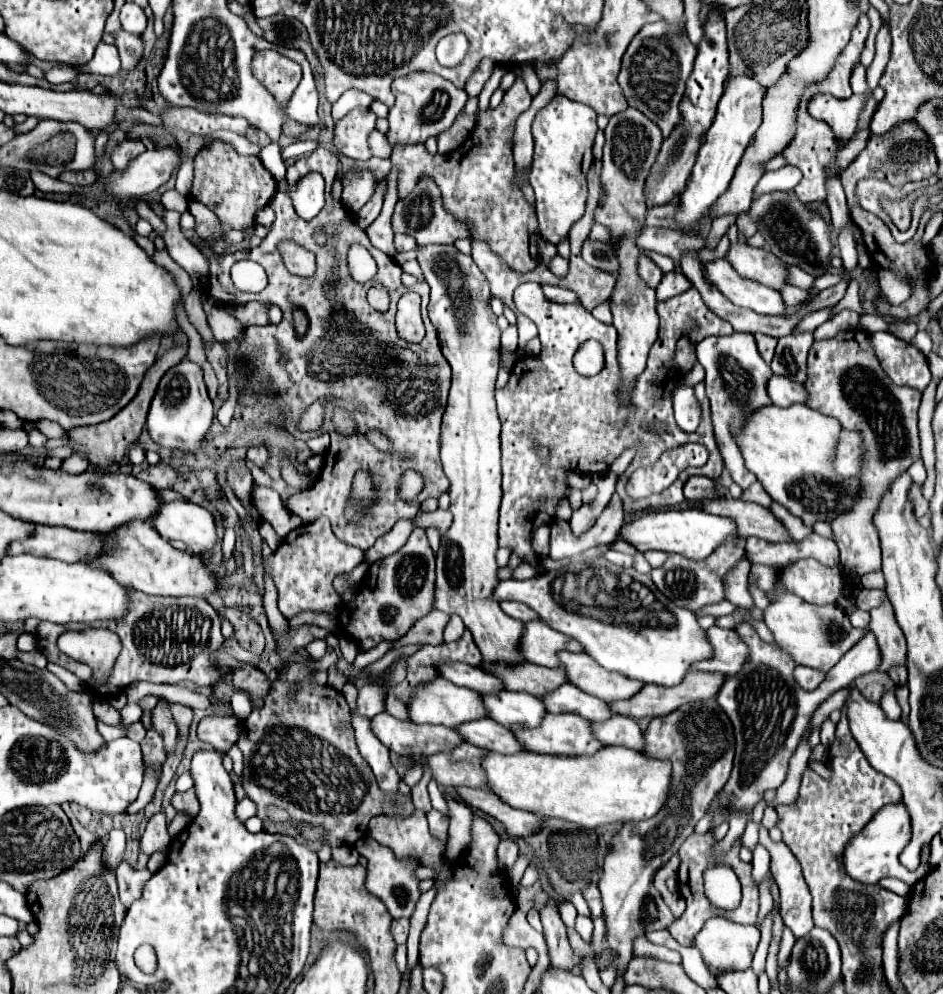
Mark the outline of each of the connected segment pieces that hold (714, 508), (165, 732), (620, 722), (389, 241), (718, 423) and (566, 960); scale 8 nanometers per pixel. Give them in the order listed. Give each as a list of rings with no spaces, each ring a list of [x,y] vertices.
[[[711,499],[703,501],[703,511],[729,517],[737,525],[739,537],[747,539],[751,535],[765,539],[765,541],[791,541],[783,525],[773,517],[773,513],[757,503],[743,501],[743,499]]]
[[[159,699],[157,707],[153,709],[153,727],[163,735],[167,755],[175,749],[175,739],[177,739],[177,723],[171,713],[171,703],[165,699]]]
[[[613,715],[609,721],[593,721],[591,731],[603,745],[621,745],[635,751],[643,749],[643,733],[639,725],[625,715]]]
[[[393,167],[387,175],[388,189],[384,198],[381,213],[377,219],[365,230],[372,245],[390,257],[394,257],[397,250],[394,246],[394,232],[391,217],[394,207],[399,200],[397,195],[397,176],[399,169]]]
[[[733,333],[727,337],[705,337],[697,343],[697,361],[705,367],[705,387],[707,397],[711,401],[711,419],[715,429],[715,439],[723,457],[723,465],[729,469],[733,481],[745,491],[749,485],[757,481],[753,473],[747,471],[741,451],[737,449],[729,427],[741,425],[743,417],[761,405],[769,405],[769,397],[765,393],[765,381],[771,377],[771,367],[763,361],[757,351],[755,337],[751,333]]]
[[[547,903],[539,913],[541,913],[543,935],[545,935],[545,943],[547,943],[551,965],[559,967],[563,971],[573,969],[573,965],[575,965],[573,951],[569,947],[565,925],[563,925],[563,921],[559,917],[559,911],[557,911],[555,903]]]

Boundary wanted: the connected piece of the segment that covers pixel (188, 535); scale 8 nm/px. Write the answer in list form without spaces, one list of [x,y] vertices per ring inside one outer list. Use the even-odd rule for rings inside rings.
[[[181,499],[161,503],[157,513],[151,517],[151,523],[163,539],[179,539],[197,555],[209,551],[217,539],[211,511]]]

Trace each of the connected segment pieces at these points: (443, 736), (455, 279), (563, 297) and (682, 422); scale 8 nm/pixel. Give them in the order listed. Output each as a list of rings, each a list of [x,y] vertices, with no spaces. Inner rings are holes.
[[[379,713],[371,719],[371,731],[393,753],[437,753],[437,749],[453,749],[461,737],[443,725],[417,725],[397,719],[389,713]]]
[[[427,245],[419,249],[417,261],[425,275],[425,281],[431,285],[431,303],[429,317],[439,333],[439,343],[445,359],[453,369],[453,385],[449,391],[449,403],[443,415],[441,425],[441,463],[445,465],[445,473],[451,481],[451,513],[453,525],[441,537],[441,547],[437,549],[437,593],[435,593],[435,609],[445,611],[449,615],[459,615],[465,627],[471,631],[483,661],[517,661],[523,663],[517,653],[513,653],[513,645],[517,645],[517,637],[521,637],[521,621],[505,615],[497,601],[493,601],[493,589],[499,583],[497,571],[497,511],[501,503],[501,443],[499,431],[501,423],[495,407],[495,381],[499,373],[499,337],[501,331],[497,327],[497,315],[491,311],[491,291],[489,281],[477,269],[471,255],[459,253],[453,245]]]
[[[545,285],[543,293],[553,303],[579,303],[579,299],[577,299],[577,295],[573,291],[567,291],[567,289],[561,289],[561,287]]]
[[[693,369],[681,379],[679,387],[673,393],[673,409],[675,409],[675,421],[683,431],[695,431],[699,425],[699,405],[693,395],[693,385],[699,383],[699,377],[693,373]]]

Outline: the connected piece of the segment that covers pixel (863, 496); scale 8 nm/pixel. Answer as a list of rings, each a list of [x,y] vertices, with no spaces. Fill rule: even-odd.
[[[851,329],[837,333],[833,339],[815,341],[807,357],[807,407],[835,417],[843,429],[857,431],[863,437],[863,459],[859,479],[859,495],[853,505],[837,515],[829,525],[833,541],[841,551],[841,565],[849,575],[865,575],[881,569],[879,537],[873,529],[873,513],[881,493],[889,487],[893,477],[901,475],[921,457],[917,437],[917,409],[921,393],[911,387],[895,385],[883,371],[869,333],[863,329]]]

